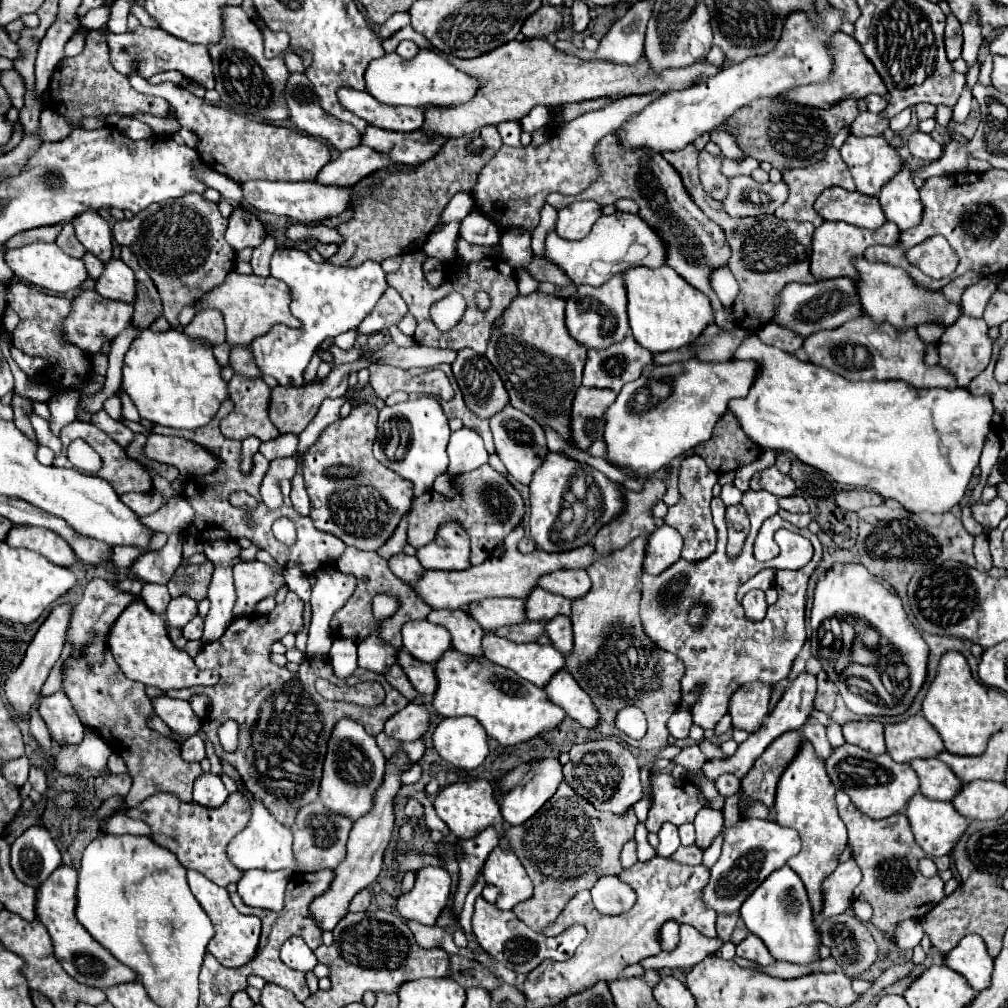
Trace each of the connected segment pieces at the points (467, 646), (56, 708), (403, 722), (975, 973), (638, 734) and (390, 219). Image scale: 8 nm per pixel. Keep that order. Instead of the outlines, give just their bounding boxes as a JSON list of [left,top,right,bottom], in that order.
[[428,610,484,656],[38,692,84,746],[384,702,430,742],[944,934,994,992],[616,706,647,740],[328,126,502,268]]

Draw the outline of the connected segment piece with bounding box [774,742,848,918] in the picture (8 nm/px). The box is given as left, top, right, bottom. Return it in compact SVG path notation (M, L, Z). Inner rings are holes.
M804 742L796 758L784 770L778 790L776 790L776 822L780 826L794 828L802 838L802 850L794 858L788 860L788 866L800 876L806 886L814 918L822 912L824 896L822 896L822 882L836 870L838 858L846 848L846 826L838 816L835 800L836 786L830 782L824 762L816 758L814 748Z

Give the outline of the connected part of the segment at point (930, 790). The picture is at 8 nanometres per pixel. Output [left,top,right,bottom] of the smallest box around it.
[910,758,962,802]

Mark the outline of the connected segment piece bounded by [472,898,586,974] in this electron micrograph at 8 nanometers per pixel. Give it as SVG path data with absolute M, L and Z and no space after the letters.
M478 898L476 906L474 906L472 932L484 952L488 952L498 962L502 962L508 970L514 970L518 974L532 972L538 964L542 964L542 960L554 960L554 962L568 960L576 952L576 948L582 944L582 940L586 938L586 928L582 928L582 926L572 926L558 938L548 938L548 936L538 934L532 928L528 928L522 920L518 920L514 916L514 912L500 912L494 904L490 904L482 898Z

